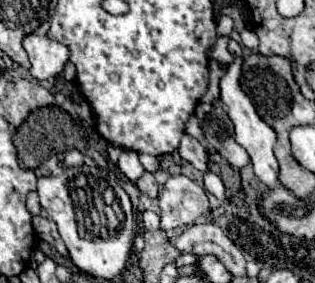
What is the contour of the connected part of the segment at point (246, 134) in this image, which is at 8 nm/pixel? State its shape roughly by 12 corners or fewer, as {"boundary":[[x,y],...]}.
{"boundary":[[240,59],[220,81],[220,97],[256,177],[274,189],[276,133],[242,91]]}

